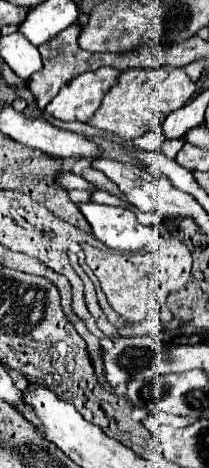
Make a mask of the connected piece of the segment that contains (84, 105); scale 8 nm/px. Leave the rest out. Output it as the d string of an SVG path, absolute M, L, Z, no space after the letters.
M113 67L81 73L57 93L57 97L45 107L45 113L51 113L61 121L87 123L101 105L105 91L109 91L109 87L117 83L117 75L121 73Z

